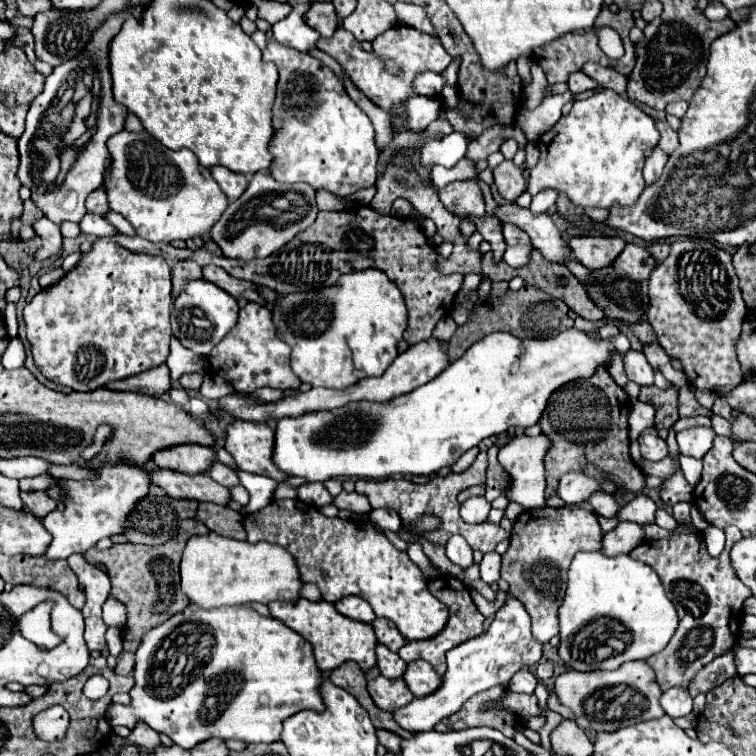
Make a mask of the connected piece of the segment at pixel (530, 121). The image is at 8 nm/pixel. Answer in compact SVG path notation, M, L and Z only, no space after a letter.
M569 90L563 94L557 94L557 96L545 98L535 110L521 108L517 114L517 124L523 128L527 138L531 138L531 140L539 138L545 130L549 130L559 120L559 112L561 112L563 104L567 104L567 102L575 102L575 94Z

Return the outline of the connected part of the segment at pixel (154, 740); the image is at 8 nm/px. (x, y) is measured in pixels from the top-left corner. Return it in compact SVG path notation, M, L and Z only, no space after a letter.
M137 722L135 728L133 728L131 734L129 734L129 742L131 742L131 744L139 744L141 748L145 748L145 750L151 752L153 748L159 746L159 736L157 736L157 732L155 732L153 728L149 728L145 722Z

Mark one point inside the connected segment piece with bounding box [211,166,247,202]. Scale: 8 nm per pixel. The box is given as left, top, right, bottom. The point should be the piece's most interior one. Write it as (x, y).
(233, 185)

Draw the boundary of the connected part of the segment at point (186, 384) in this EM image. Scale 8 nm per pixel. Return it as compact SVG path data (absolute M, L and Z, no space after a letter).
M183 374L179 382L185 390L199 390L201 382L203 382L203 376L201 374Z

